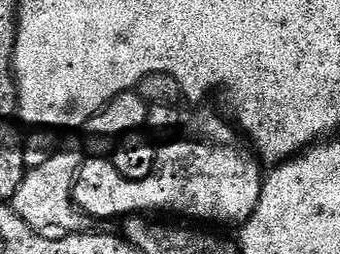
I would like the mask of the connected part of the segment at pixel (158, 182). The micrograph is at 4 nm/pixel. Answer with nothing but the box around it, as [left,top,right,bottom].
[72,115,264,225]

